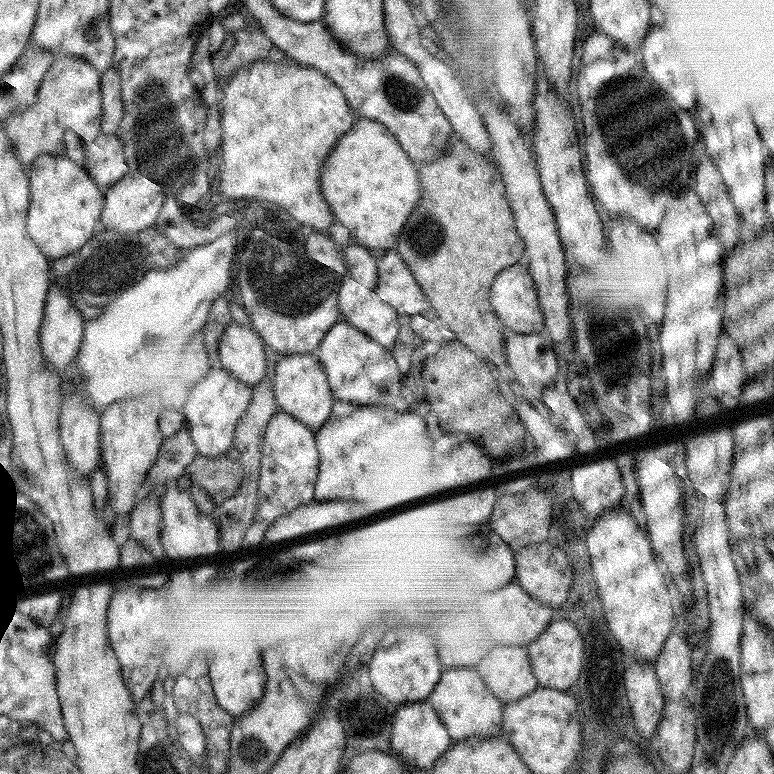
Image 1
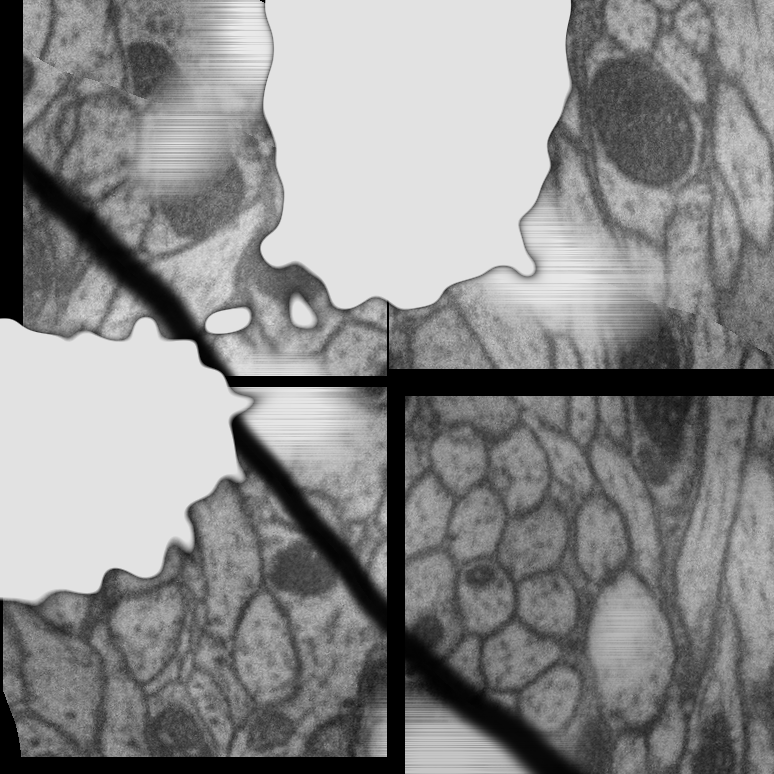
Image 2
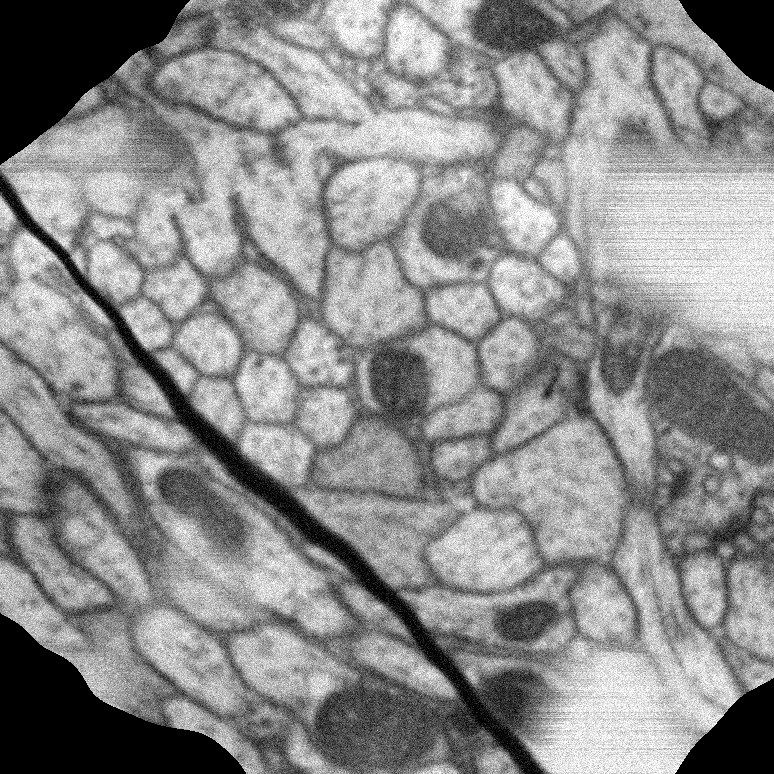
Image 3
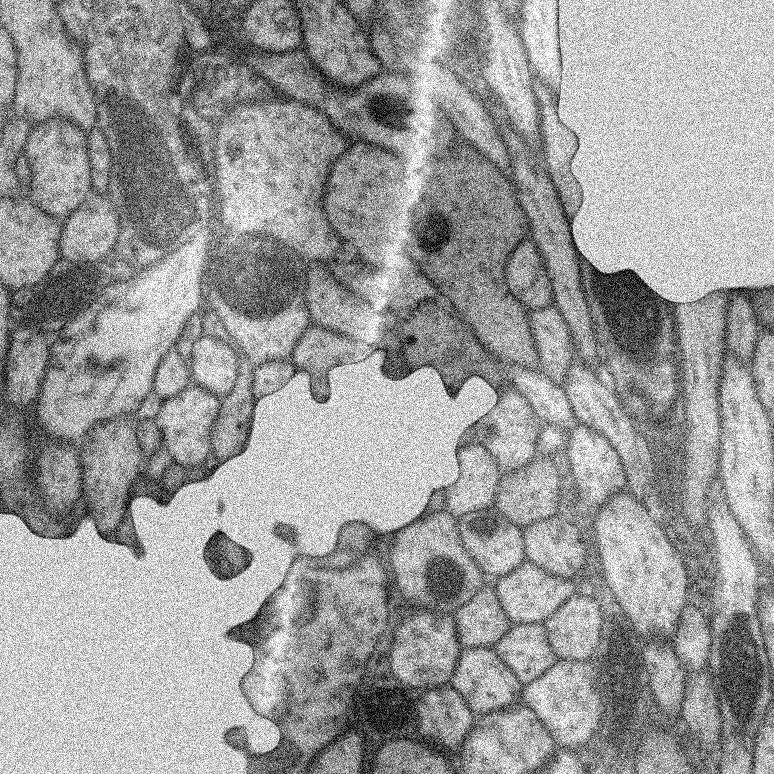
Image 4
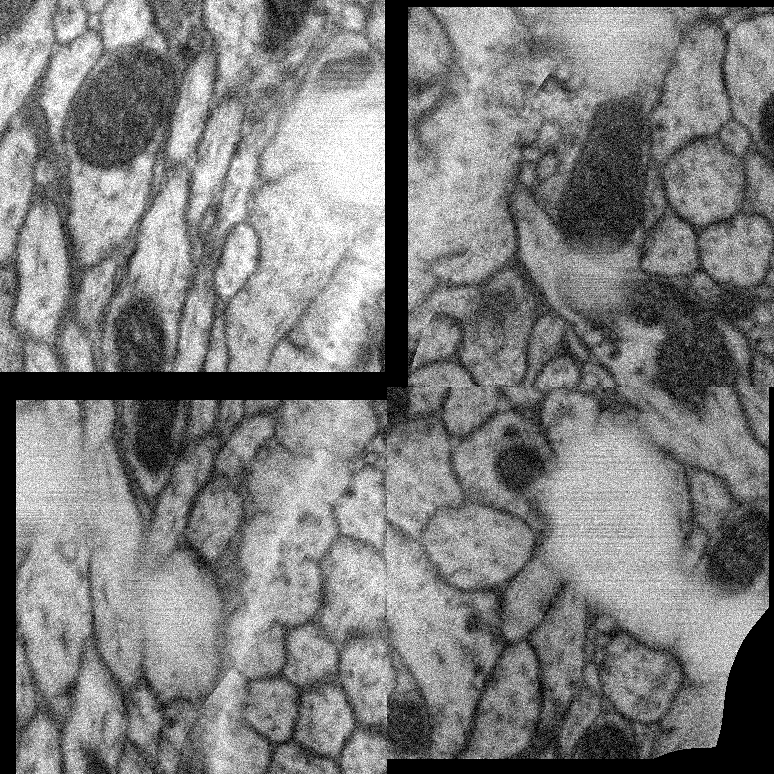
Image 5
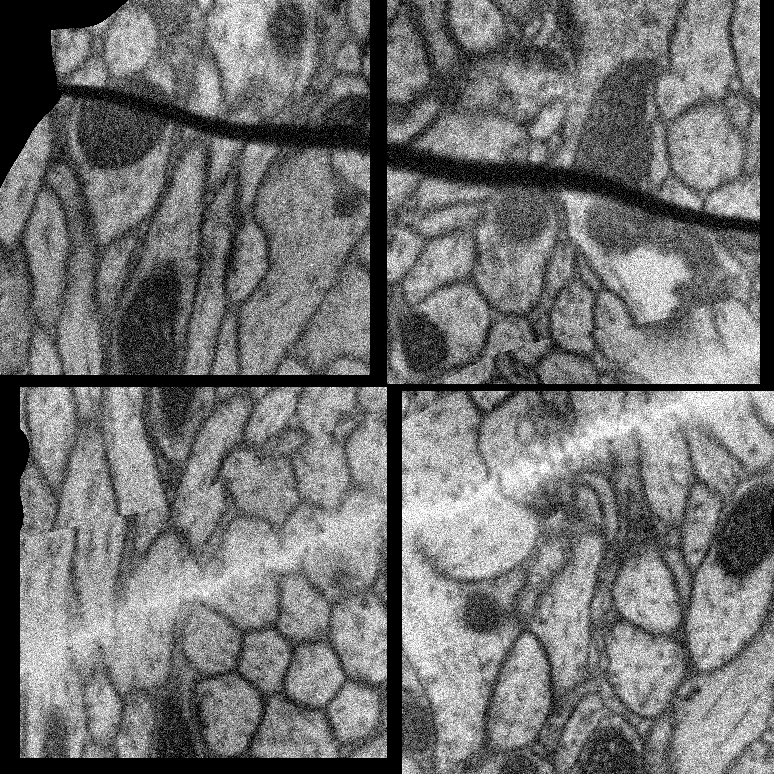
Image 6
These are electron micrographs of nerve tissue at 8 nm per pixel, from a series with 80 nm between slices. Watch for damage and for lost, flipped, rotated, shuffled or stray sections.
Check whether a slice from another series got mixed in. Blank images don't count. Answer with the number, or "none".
none

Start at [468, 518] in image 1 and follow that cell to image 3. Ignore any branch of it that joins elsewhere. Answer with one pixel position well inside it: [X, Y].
[267, 389]

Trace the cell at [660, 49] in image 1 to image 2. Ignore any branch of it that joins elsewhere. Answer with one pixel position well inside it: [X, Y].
[677, 62]

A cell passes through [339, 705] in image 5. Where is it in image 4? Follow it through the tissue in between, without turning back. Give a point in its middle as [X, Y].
[487, 685]

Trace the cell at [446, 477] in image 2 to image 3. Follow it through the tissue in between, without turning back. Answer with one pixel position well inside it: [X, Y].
[326, 414]

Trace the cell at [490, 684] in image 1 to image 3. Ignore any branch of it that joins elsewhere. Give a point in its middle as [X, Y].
[115, 271]

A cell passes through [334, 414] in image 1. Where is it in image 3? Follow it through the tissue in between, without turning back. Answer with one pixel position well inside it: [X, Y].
[366, 300]

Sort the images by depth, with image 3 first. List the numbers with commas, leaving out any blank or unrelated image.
3, 5, 6, 2, 4, 1

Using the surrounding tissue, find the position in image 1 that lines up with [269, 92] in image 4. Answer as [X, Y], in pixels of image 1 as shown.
[287, 64]

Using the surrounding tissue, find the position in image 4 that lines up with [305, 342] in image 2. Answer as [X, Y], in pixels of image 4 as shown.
[277, 352]

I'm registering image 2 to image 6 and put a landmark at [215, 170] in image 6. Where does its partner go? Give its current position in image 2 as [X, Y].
[557, 197]

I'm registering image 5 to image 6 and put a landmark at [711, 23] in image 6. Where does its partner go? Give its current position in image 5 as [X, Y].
[705, 56]

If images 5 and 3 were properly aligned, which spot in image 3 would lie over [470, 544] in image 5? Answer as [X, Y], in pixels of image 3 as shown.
[366, 212]

